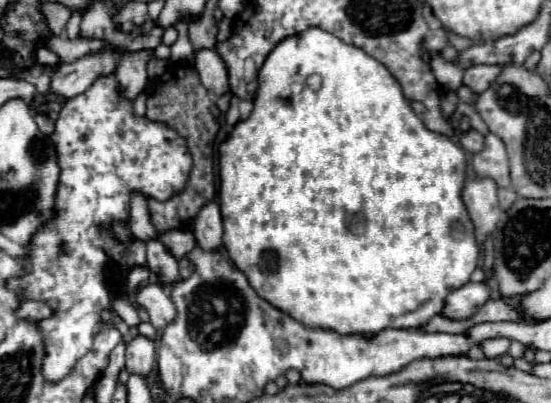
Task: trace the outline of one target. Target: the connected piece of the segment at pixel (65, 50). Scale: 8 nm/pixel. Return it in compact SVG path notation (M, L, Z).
M53 35L53 39L49 39L49 43L45 43L51 51L55 51L57 55L61 55L63 63L71 63L75 59L79 59L81 55L87 55L89 51L99 51L103 47L103 41L99 39L75 39L69 41L65 37Z

